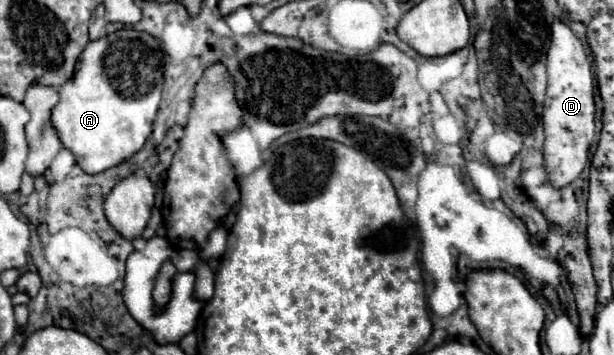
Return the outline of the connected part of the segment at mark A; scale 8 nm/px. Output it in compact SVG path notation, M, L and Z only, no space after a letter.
M136 29L114 31L106 37L90 41L84 47L80 61L76 63L74 77L60 87L60 101L52 109L52 125L56 127L62 145L72 151L76 163L86 173L102 173L104 169L122 163L124 159L132 157L142 149L144 141L152 133L152 121L160 103L164 83L162 63L164 53L160 49L160 43L150 33Z

